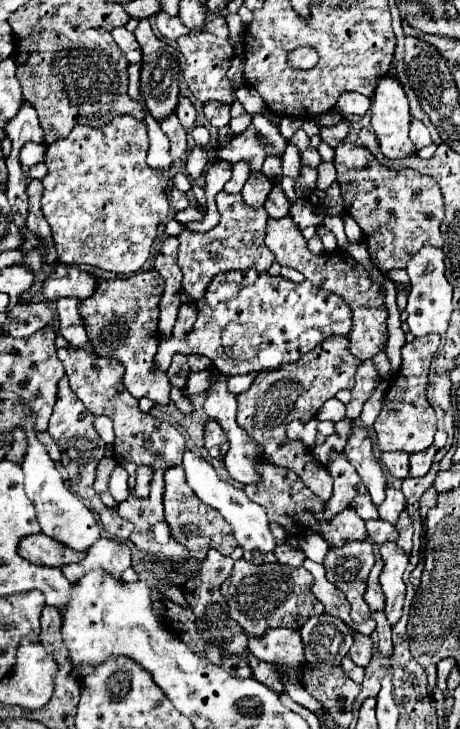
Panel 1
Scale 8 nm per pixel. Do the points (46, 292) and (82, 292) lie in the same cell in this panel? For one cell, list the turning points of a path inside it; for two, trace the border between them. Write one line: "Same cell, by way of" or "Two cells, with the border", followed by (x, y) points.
Same cell, by way of (64, 286)

